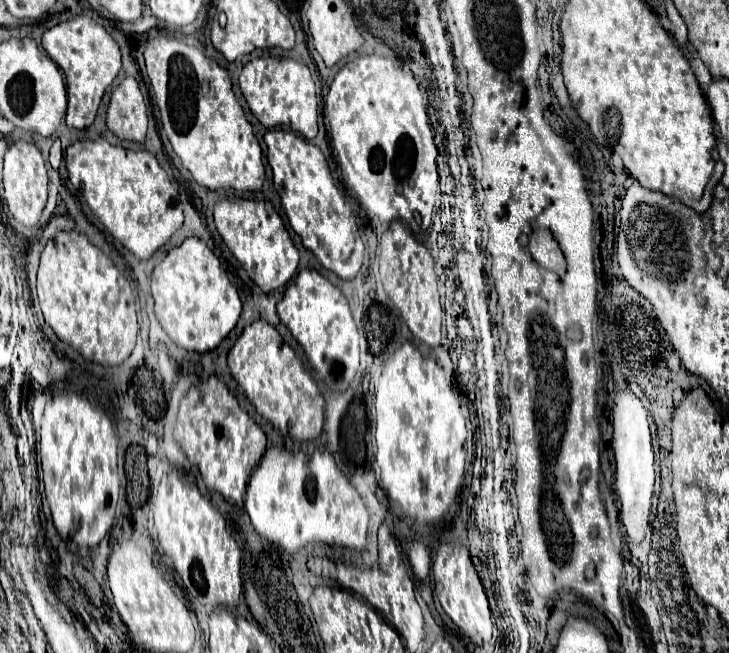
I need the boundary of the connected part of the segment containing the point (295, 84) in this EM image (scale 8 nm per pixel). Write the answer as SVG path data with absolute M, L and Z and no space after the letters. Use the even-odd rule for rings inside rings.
M255 58L243 66L239 82L251 112L265 128L291 128L307 140L317 136L317 88L305 64L291 58Z

